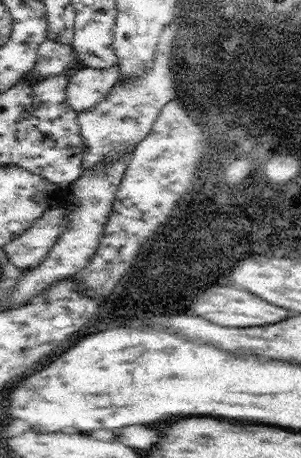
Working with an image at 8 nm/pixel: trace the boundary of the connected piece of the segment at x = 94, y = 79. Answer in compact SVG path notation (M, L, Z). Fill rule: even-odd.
M118 63L108 69L80 69L76 75L68 79L64 99L68 107L72 107L78 115L100 101L108 95L108 91L116 85L118 81Z

